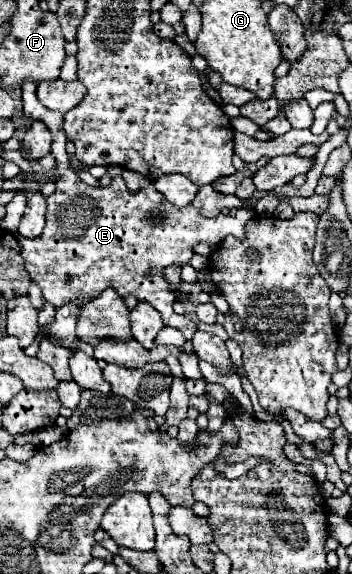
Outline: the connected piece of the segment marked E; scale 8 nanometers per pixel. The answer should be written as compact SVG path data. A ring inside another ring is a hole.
M22 82L22 104L28 118L44 122L52 132L52 154L58 162L54 168L56 190L46 198L48 212L44 234L36 240L18 236L32 282L40 286L44 298L54 308L60 308L60 304L70 300L78 306L86 304L106 288L114 288L120 296L134 294L138 300L152 304L160 312L162 322L166 326L178 328L186 338L186 344L180 348L184 378L200 380L202 374L198 370L198 356L192 348L196 324L188 316L180 316L172 310L176 294L170 292L168 280L164 278L164 268L172 264L188 264L194 254L192 246L196 242L216 246L220 240L224 240L224 236L230 234L242 240L246 222L254 216L254 212L250 208L240 208L230 216L220 214L216 218L204 218L192 204L180 210L172 208L172 204L168 204L168 200L164 200L164 196L154 188L130 194L122 178L114 178L108 188L92 188L84 184L74 170L70 170L66 136L62 130L64 116L62 112L48 110L40 104L36 98L36 82ZM156 204L164 204L164 212L168 212L164 224L148 224L148 212L156 208Z

